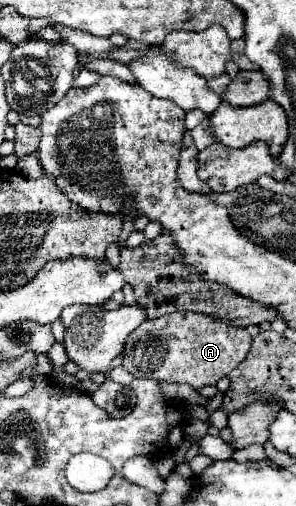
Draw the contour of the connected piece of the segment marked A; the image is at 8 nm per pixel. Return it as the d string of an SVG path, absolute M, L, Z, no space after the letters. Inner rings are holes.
M177 311L144 321L129 335L122 352L122 368L136 378L190 384L198 390L228 376L244 360L248 350L250 334L246 328L230 326L200 312Z

